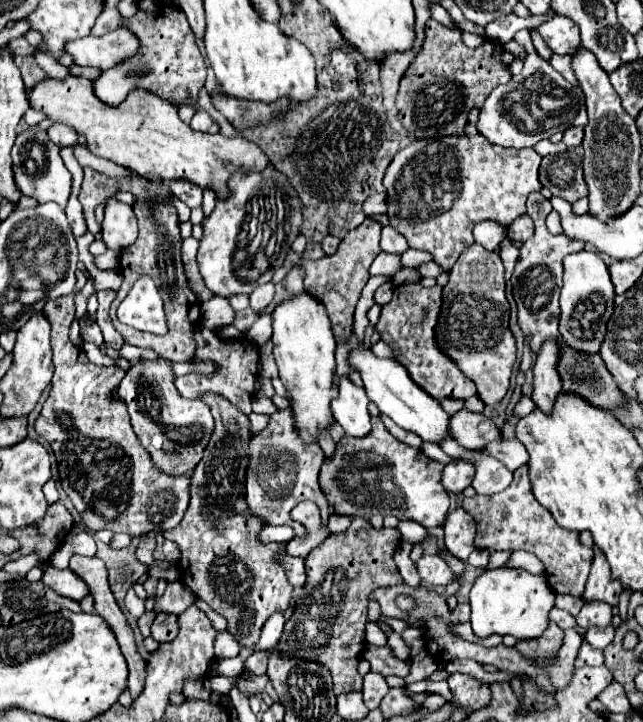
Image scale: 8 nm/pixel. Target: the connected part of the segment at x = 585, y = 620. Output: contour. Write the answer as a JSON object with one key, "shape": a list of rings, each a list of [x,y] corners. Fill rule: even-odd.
{"shape":[[[584,604],[580,614],[576,616],[578,626],[588,628],[588,626],[610,626],[612,622],[612,608],[606,608],[606,604]]]}

